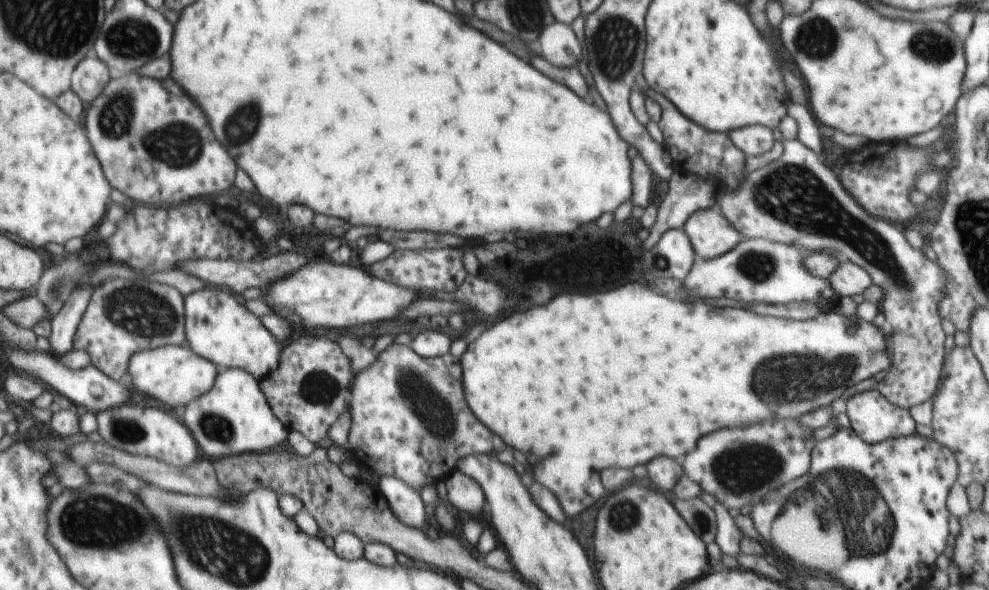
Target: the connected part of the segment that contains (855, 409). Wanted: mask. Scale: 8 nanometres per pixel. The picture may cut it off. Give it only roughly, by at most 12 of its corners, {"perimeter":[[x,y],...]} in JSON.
{"perimeter":[[877,386],[850,397],[853,432],[868,444],[916,432],[909,409]]}

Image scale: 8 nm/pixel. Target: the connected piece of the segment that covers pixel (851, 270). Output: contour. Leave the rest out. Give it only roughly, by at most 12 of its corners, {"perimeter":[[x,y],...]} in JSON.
{"perimeter":[[846,258],[829,276],[837,298],[858,296],[873,284]]}

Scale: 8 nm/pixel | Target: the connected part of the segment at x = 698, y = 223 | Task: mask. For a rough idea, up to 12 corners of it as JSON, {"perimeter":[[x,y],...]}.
{"perimeter":[[716,207],[682,228],[699,260],[743,239]]}

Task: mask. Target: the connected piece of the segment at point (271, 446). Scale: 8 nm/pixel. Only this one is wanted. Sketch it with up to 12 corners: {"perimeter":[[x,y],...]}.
{"perimeter":[[226,368],[181,410],[208,458],[287,445],[259,382]]}

